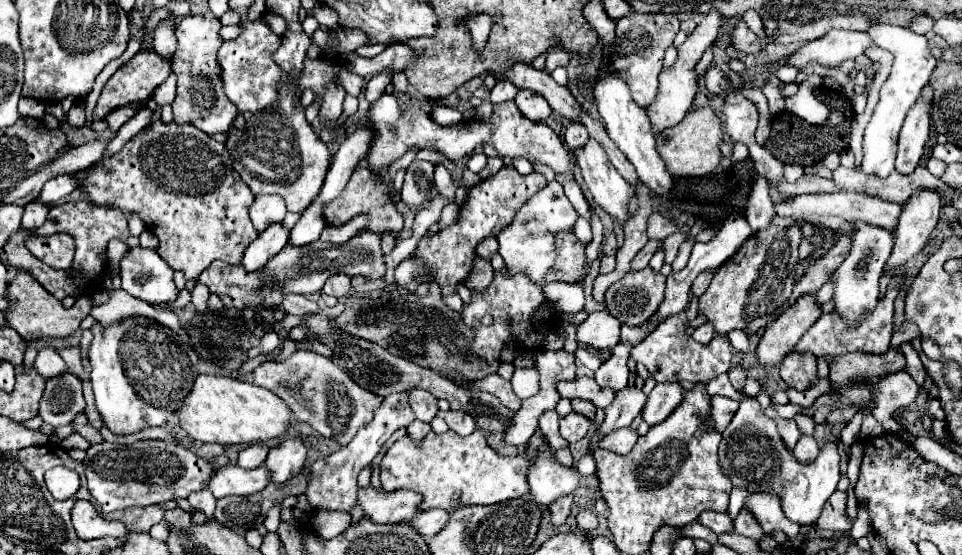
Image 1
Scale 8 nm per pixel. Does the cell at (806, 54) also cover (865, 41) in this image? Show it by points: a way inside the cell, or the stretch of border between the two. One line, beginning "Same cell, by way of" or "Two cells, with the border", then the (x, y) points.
Same cell, by way of (835, 50)

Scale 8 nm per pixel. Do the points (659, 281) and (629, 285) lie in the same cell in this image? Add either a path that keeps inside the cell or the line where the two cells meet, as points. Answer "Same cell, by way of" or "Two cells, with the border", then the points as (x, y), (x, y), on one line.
Same cell, by way of (649, 289)

